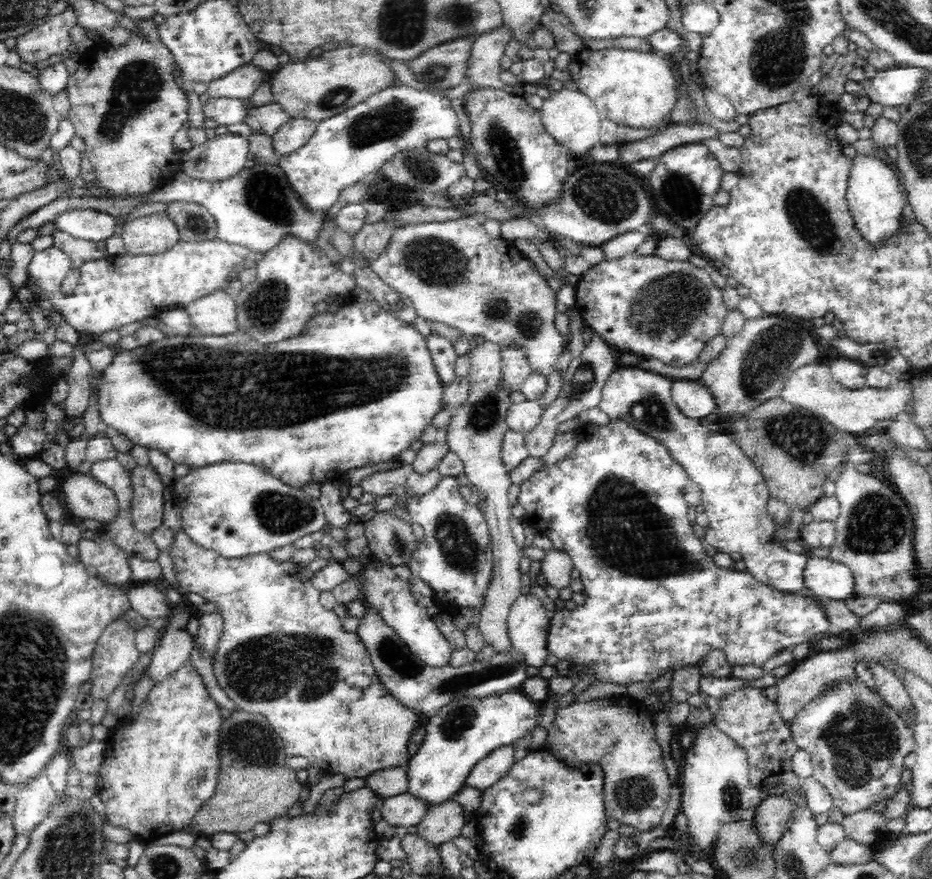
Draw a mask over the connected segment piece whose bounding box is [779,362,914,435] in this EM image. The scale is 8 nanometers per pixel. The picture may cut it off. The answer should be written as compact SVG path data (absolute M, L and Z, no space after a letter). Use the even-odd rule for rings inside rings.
M818 362L801 366L792 372L784 383L779 394L784 401L817 414L835 426L838 430L856 435L872 428L878 420L896 420L900 412L905 412L906 406L912 403L912 383L910 380L897 380L885 389L875 389L868 386L850 390L834 380L830 365Z

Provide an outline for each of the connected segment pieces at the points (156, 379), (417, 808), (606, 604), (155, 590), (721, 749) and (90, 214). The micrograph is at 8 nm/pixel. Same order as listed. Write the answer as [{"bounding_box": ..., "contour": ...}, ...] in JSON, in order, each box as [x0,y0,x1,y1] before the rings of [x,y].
[{"bounding_box":[98,301,444,489],"contour":[[[346,301],[337,312],[314,313],[305,326],[306,332],[288,341],[272,342],[269,345],[258,344],[243,330],[226,336],[166,336],[163,340],[149,346],[136,347],[132,351],[120,350],[112,364],[103,370],[99,380],[98,408],[100,418],[107,426],[112,426],[124,434],[134,444],[148,449],[160,450],[175,464],[186,464],[191,469],[202,468],[214,463],[238,462],[257,466],[267,474],[273,475],[288,486],[302,489],[309,483],[337,481],[352,468],[362,468],[380,462],[399,458],[400,452],[410,448],[414,440],[420,439],[422,430],[432,424],[432,418],[444,410],[442,394],[444,385],[438,378],[427,341],[414,324],[406,323],[392,315],[388,309],[374,301]]]},{"bounding_box":[380,791,430,827],"contour":[[[408,791],[381,799],[380,802],[382,819],[393,827],[416,827],[430,808],[421,798],[416,798]]]},{"bounding_box":[517,418,830,687],"contour":[[[618,418],[611,420],[606,426],[586,423],[581,425],[581,430],[576,432],[578,444],[574,450],[560,462],[540,467],[529,479],[520,484],[520,492],[517,500],[520,506],[526,510],[524,520],[531,524],[535,531],[544,533],[550,538],[553,548],[561,550],[570,555],[576,570],[580,571],[579,578],[584,584],[584,596],[586,604],[576,607],[573,610],[558,609],[551,614],[550,628],[547,631],[547,647],[549,654],[554,654],[558,660],[572,660],[567,678],[576,682],[576,672],[592,668],[592,682],[623,684],[627,687],[631,683],[653,683],[658,680],[668,670],[678,670],[682,666],[700,666],[702,660],[712,652],[721,650],[726,655],[728,664],[732,666],[762,666],[768,658],[772,658],[780,650],[793,648],[802,642],[810,642],[814,636],[822,636],[830,626],[830,621],[826,617],[826,609],[822,608],[823,599],[821,597],[802,597],[794,593],[784,593],[763,582],[758,582],[748,571],[736,571],[734,568],[718,567],[712,556],[706,555],[702,548],[702,540],[696,536],[693,526],[688,519],[688,503],[684,499],[684,487],[689,484],[686,476],[686,469],[672,457],[658,439],[648,436],[639,431],[626,421]]]},{"bounding_box":[127,583,170,620],"contour":[[[156,583],[136,584],[127,591],[132,609],[148,620],[160,618],[167,614],[170,602]]]},{"bounding_box":[681,722,764,854],"contour":[[[713,722],[700,727],[689,749],[685,750],[681,782],[681,812],[688,819],[688,835],[683,841],[689,848],[696,844],[702,852],[712,854],[718,834],[730,822],[742,822],[764,799],[760,789],[750,781],[746,750],[718,729]]]},{"bounding_box":[52,208,117,243],"contour":[[[86,208],[63,211],[52,223],[56,224],[56,232],[92,243],[106,241],[114,236],[117,226],[116,217]]]}]

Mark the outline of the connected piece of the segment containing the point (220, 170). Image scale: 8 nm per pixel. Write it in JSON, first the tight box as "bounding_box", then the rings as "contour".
{"bounding_box":[180,133,251,178],"contour":[[[235,133],[212,135],[206,144],[192,145],[181,155],[180,173],[192,178],[230,178],[251,165],[249,140]]]}

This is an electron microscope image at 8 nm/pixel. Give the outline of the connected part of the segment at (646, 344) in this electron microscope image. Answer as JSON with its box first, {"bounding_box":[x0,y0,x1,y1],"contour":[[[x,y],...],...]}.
{"bounding_box":[572,252,729,367],"contour":[[[634,252],[618,259],[604,259],[599,264],[591,266],[590,270],[579,278],[574,287],[576,299],[572,308],[576,310],[577,314],[585,322],[584,326],[589,327],[595,334],[600,335],[608,345],[617,348],[619,352],[631,353],[638,355],[639,358],[654,359],[655,361],[677,367],[686,366],[686,364],[696,360],[704,346],[721,334],[724,318],[726,318],[726,314],[729,312],[722,297],[722,290],[715,286],[704,266],[698,266],[689,260],[662,259],[662,256],[654,254],[651,256],[638,256]]]}

